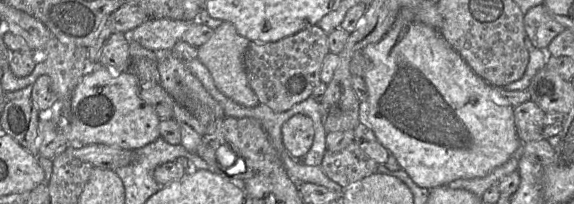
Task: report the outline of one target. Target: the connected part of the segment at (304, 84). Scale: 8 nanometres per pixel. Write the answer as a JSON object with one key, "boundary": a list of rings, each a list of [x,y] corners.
{"boundary":[[[312,25],[278,41],[249,41],[243,63],[249,85],[260,103],[280,113],[311,96],[321,82],[322,64],[329,52],[327,34],[318,25]]]}

